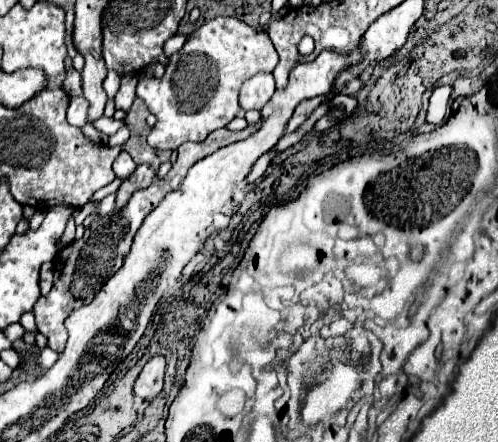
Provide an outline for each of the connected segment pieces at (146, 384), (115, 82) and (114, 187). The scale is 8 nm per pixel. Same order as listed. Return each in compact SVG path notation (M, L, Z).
M153 356L141 370L135 382L135 396L141 400L155 398L163 388L163 374L165 374L165 358Z
M109 70L107 73L107 78L105 78L105 90L107 90L107 96L113 98L119 90L119 82L121 82L121 76L113 70Z
M116 177L110 184L106 185L105 187L99 189L97 192L94 193L90 201L100 201L107 195L111 193L116 193L119 189L119 186L121 185L121 180Z

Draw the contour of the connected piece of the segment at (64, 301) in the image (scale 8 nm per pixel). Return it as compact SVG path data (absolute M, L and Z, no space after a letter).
M259 124L255 126L249 126L245 128L243 132L229 132L227 128L221 128L221 130L215 130L211 132L211 136L207 136L207 140L203 140L203 144L191 144L191 142L185 142L179 146L179 156L173 164L173 168L169 170L169 174L165 178L159 178L155 180L149 188L145 190L139 190L131 196L131 200L121 208L121 210L115 210L111 214L105 214L105 216L95 216L91 226L85 228L85 234L81 240L75 240L71 244L67 244L57 256L55 256L55 284L51 288L51 292L45 296L41 296L41 300L37 300L35 303L33 312L35 315L35 322L39 332L43 336L47 336L49 340L49 348L57 350L57 352L63 352L65 348L65 342L67 342L67 330L63 326L65 318L75 310L75 308L81 308L85 304L89 304L97 290L105 284L105 278L107 276L113 276L121 264L123 264L123 254L129 252L131 248L131 242L133 242L133 236L135 232L139 230L139 226L143 224L145 216L163 200L163 196L171 190L177 190L179 184L183 182L187 170L199 162L201 158L213 154L215 150L223 148L223 146L229 146L245 136L249 136L251 132L255 132L259 128Z

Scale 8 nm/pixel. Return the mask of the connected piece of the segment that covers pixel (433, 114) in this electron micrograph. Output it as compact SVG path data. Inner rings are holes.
M435 88L433 90L433 96L431 96L431 104L429 104L429 110L427 110L427 122L431 124L439 124L447 112L447 102L451 98L451 92L453 88Z

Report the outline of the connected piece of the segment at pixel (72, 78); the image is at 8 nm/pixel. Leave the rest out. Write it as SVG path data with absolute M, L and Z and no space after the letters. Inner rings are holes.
M67 72L65 80L63 80L63 90L67 90L69 96L83 96L79 72Z

